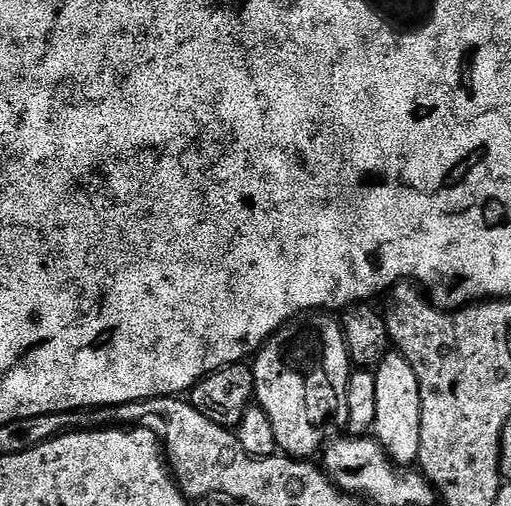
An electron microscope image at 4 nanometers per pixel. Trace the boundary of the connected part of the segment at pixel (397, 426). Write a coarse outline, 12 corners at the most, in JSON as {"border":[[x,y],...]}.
{"border":[[401,353],[374,371],[373,438],[402,469],[420,453],[420,381]]}

